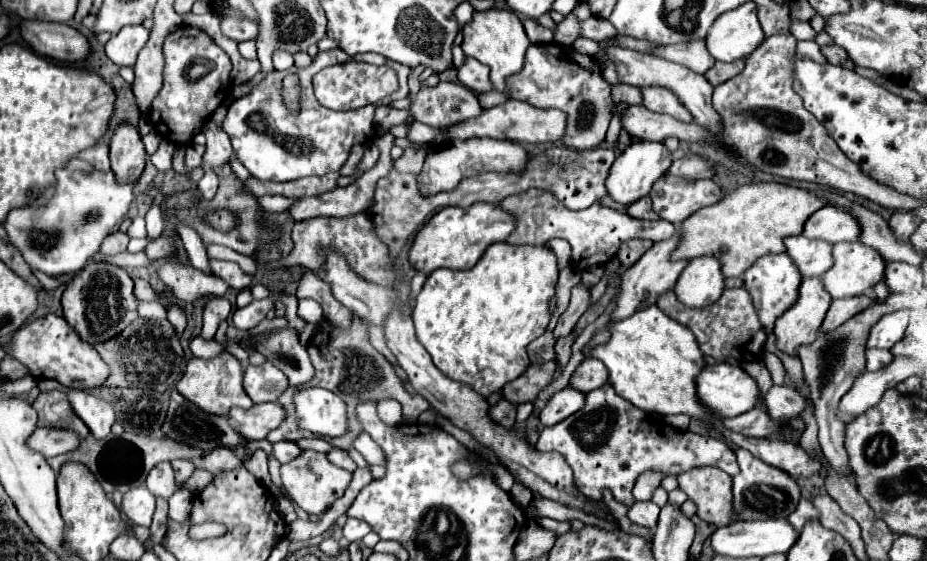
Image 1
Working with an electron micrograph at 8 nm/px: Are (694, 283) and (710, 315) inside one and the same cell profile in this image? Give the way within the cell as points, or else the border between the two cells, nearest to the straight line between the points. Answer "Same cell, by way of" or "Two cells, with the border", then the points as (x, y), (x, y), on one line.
Two cells, with the border (674, 288), (677, 298), (685, 306), (693, 308), (710, 306), (723, 295), (723, 290), (726, 289)

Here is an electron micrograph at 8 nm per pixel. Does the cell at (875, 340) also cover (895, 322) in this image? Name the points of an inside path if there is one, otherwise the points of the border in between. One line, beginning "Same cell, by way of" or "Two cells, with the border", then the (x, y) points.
Same cell, by way of (874, 339), (877, 329)

